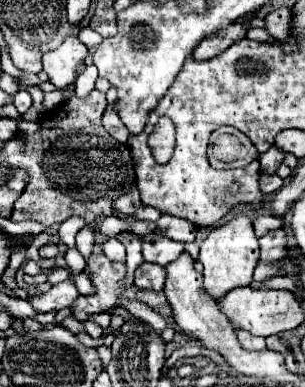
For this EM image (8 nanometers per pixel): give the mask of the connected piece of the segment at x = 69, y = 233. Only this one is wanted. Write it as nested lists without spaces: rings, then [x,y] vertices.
[[[69,219],[69,221],[65,221],[65,223],[61,223],[61,235],[63,235],[63,245],[67,247],[67,249],[73,249],[75,247],[75,235],[77,235],[77,231],[79,229],[83,229],[83,221],[79,221],[79,219]]]

